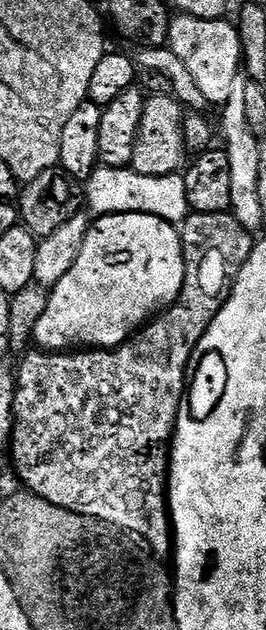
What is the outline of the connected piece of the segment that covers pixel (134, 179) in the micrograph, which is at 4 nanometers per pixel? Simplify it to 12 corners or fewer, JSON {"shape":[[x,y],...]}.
{"shape":[[97,166],[86,204],[97,217],[141,212],[180,226],[183,175]]}

